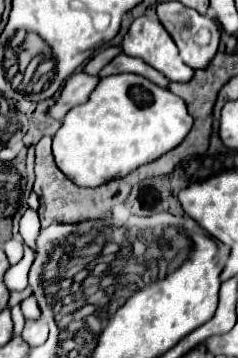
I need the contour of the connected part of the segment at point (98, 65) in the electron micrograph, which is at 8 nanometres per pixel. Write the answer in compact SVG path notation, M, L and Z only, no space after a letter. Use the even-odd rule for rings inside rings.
M107 47L107 49L103 49L103 51L99 51L87 65L85 65L85 71L87 73L93 73L93 75L97 75L113 57L117 57L121 53L121 47Z

